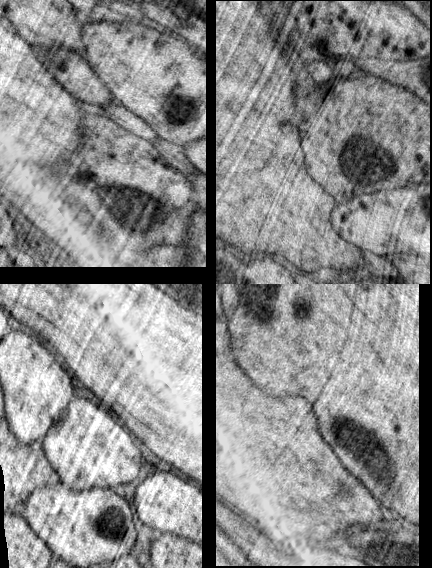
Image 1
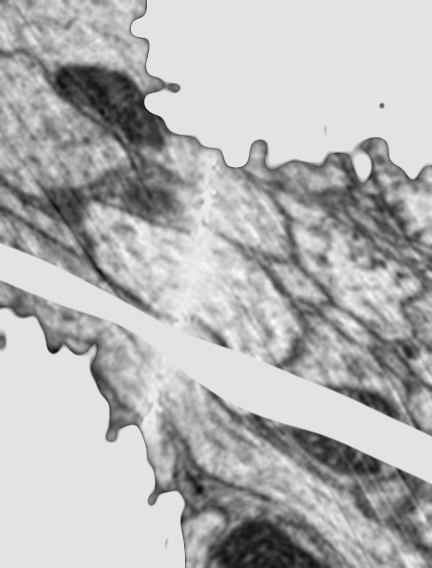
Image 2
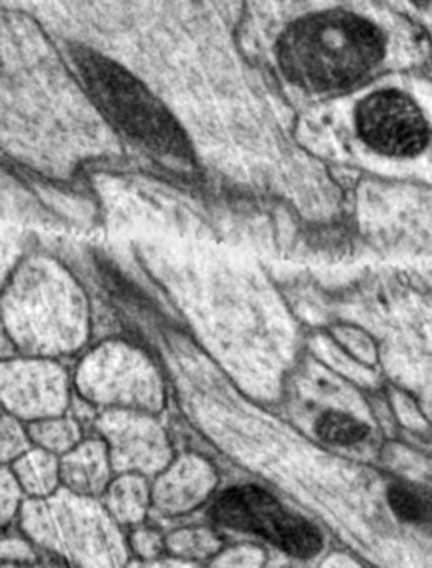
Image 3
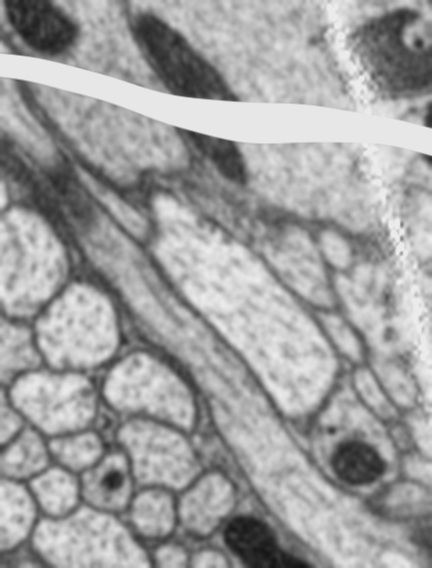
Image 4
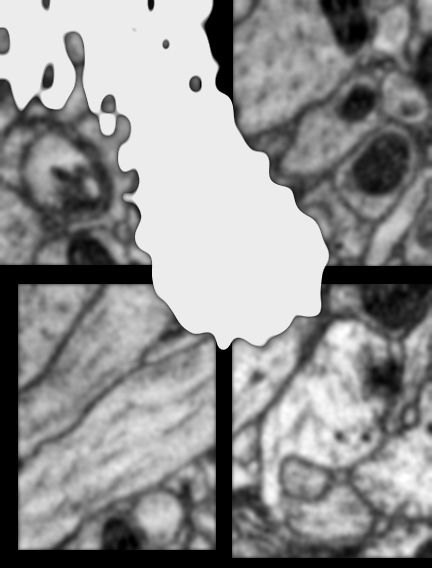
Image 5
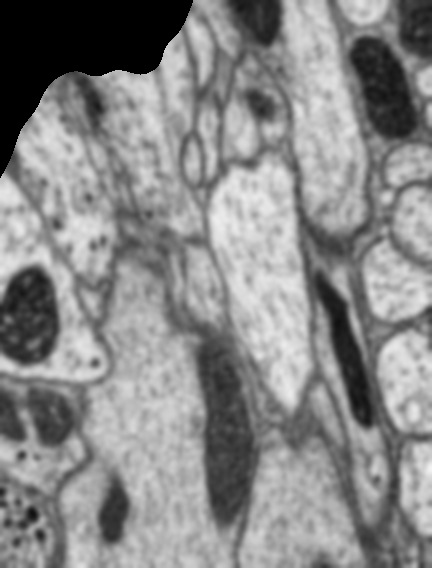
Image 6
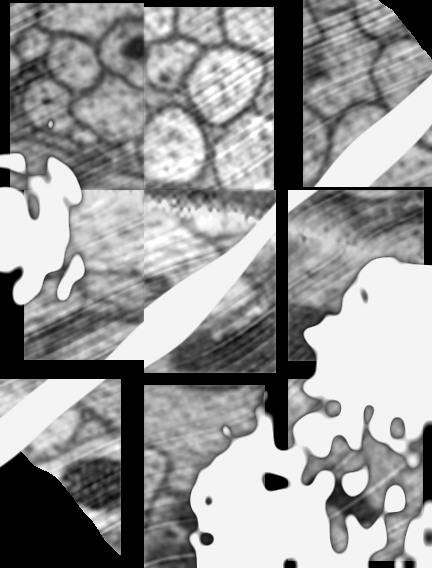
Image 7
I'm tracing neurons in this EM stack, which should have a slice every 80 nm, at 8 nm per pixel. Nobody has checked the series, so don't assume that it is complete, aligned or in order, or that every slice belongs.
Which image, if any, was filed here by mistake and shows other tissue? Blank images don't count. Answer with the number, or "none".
5

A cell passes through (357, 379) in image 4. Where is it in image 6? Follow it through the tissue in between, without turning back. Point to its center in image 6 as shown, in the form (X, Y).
(207, 128)

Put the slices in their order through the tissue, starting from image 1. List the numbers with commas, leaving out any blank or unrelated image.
1, 2, 4, 3, 6, 7

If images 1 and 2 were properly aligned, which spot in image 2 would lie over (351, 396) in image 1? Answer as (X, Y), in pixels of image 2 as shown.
(76, 50)

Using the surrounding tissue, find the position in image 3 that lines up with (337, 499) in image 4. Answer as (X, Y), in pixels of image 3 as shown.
(321, 465)

